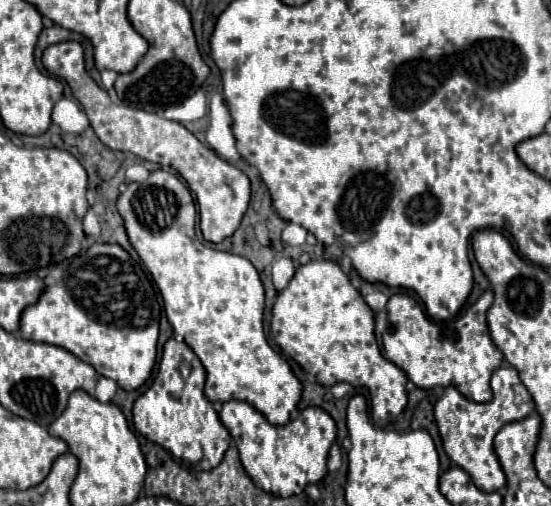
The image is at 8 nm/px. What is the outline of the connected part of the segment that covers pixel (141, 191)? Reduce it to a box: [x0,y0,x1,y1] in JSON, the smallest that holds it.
[118,169,302,425]

